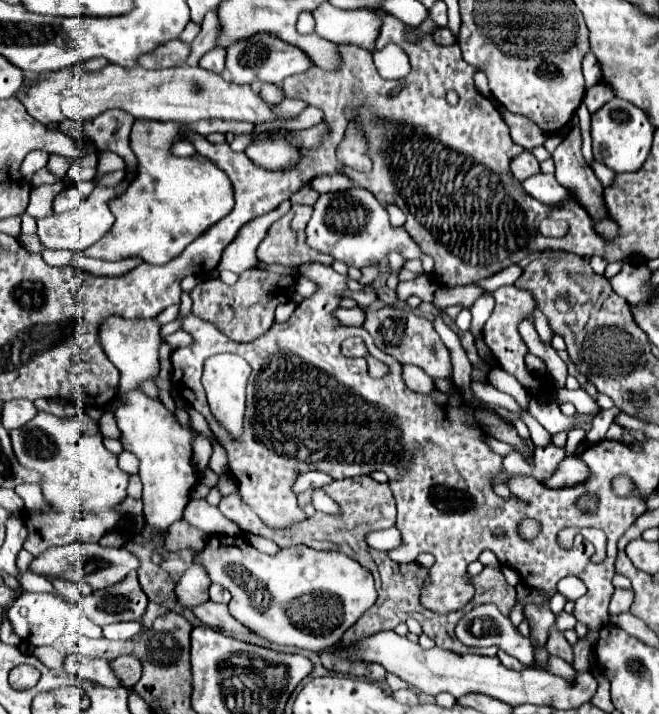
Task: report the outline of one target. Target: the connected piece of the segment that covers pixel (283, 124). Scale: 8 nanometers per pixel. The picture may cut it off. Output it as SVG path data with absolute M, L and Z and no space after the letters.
M308 106L303 112L301 112L297 118L291 120L277 120L276 122L268 122L260 124L254 128L258 132L262 130L272 130L286 128L289 130L304 130L315 126L323 120L323 113L321 110Z

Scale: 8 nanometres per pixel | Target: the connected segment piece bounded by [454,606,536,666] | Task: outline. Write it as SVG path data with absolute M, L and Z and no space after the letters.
M478 606L462 616L456 624L456 638L466 646L500 646L524 666L534 666L532 640L512 628L510 618L502 616L494 606Z

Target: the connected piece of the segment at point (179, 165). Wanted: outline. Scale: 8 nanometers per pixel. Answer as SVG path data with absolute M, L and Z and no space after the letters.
M154 120L134 122L130 146L138 156L136 178L130 182L130 186L122 196L110 200L108 206L110 212L116 216L116 222L110 228L110 232L102 240L98 240L98 244L92 244L82 252L84 256L108 260L108 262L116 262L124 258L142 258L148 264L166 264L172 258L176 258L192 240L204 234L210 226L214 226L234 208L234 192L230 180L208 158L204 158L202 154L194 154L188 158L176 158L168 154L170 144L168 144L168 136L164 134L166 126L168 126L166 122L154 122Z

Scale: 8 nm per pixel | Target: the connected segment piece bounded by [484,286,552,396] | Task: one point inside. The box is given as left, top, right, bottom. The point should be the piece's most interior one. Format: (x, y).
(513, 305)

